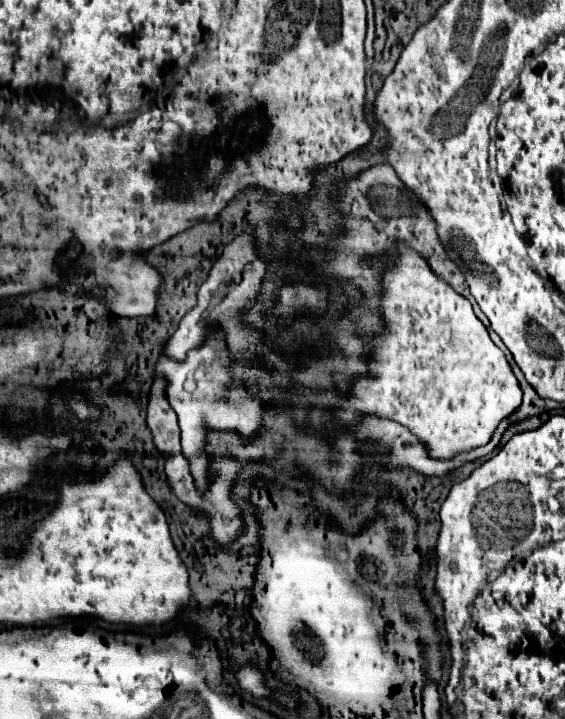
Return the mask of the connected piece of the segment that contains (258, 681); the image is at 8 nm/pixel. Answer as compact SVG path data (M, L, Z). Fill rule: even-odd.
M251 666L237 672L237 680L243 690L249 690L253 696L267 696L269 690L263 684L263 674L259 670L253 670Z

